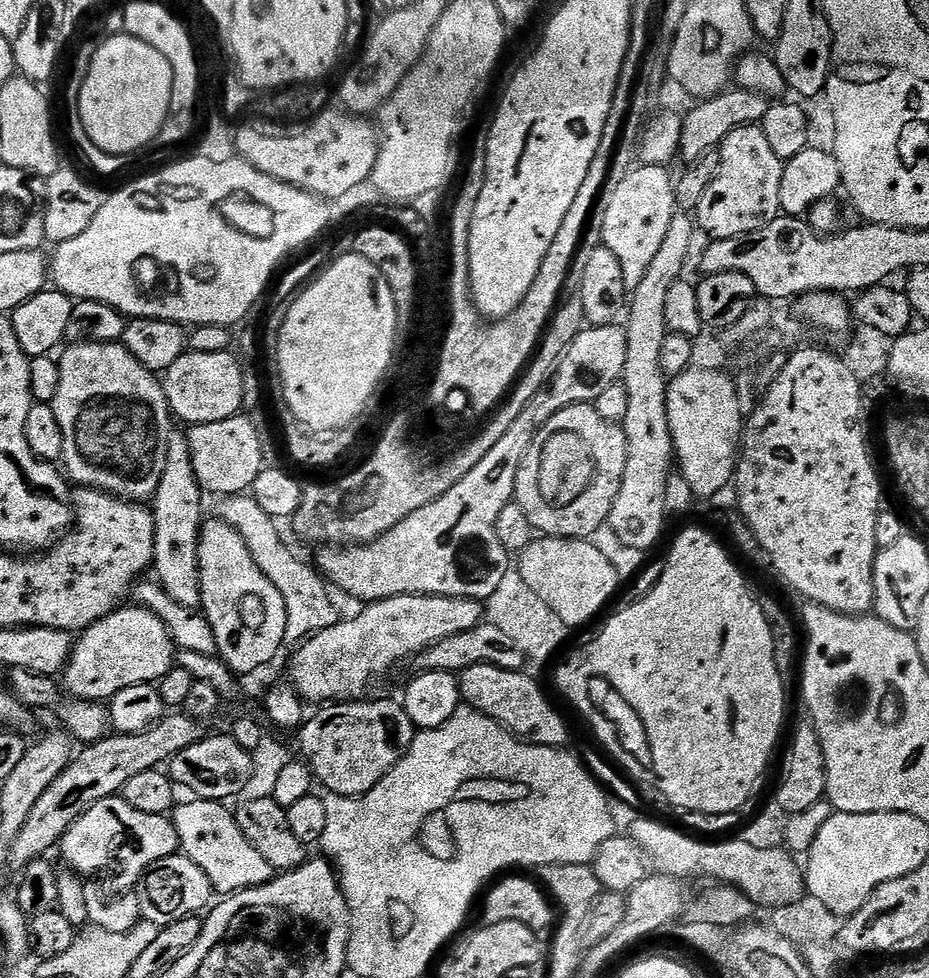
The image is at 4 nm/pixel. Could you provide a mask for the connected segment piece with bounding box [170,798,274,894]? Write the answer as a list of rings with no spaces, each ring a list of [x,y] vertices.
[[[188,798],[185,804],[180,802],[173,807],[170,819],[174,830],[178,830],[180,852],[188,856],[190,862],[194,862],[194,866],[198,866],[198,870],[202,870],[202,874],[206,874],[206,878],[210,878],[212,887],[217,893],[231,894],[240,892],[243,888],[257,888],[272,880],[274,869],[270,866],[270,862],[266,862],[266,858],[262,858],[262,854],[258,854],[258,850],[254,850],[254,846],[250,846],[246,834],[242,834],[242,830],[238,826],[233,809],[231,807],[228,809],[228,806],[221,801]]]

